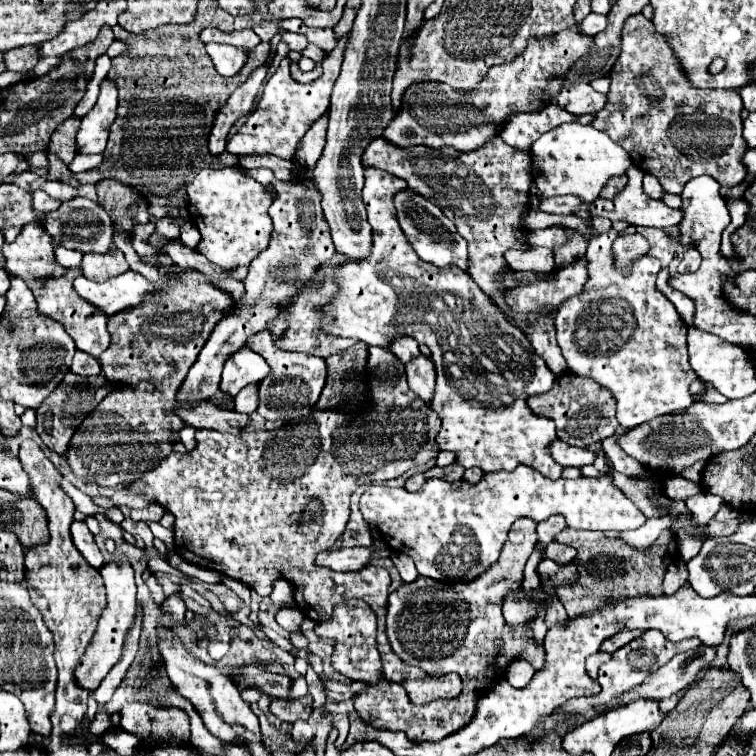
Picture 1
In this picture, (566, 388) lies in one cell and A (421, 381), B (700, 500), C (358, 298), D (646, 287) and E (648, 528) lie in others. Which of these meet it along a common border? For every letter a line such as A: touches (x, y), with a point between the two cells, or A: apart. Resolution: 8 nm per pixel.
A: apart
B: apart
C: touches (540, 414)
D: touches (603, 386)
E: apart

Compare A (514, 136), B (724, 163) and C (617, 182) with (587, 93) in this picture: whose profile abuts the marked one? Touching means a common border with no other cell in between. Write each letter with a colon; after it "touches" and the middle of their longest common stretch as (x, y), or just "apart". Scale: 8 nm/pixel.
A: touches (570, 112)
B: touches (602, 108)
C: apart

